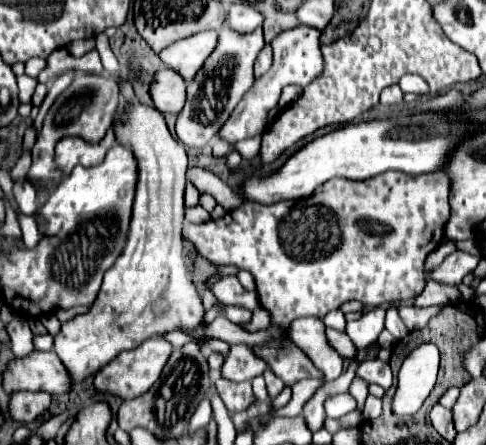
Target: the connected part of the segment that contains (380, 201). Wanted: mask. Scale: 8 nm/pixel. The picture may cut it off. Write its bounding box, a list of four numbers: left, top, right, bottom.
[183,172,449,340]

